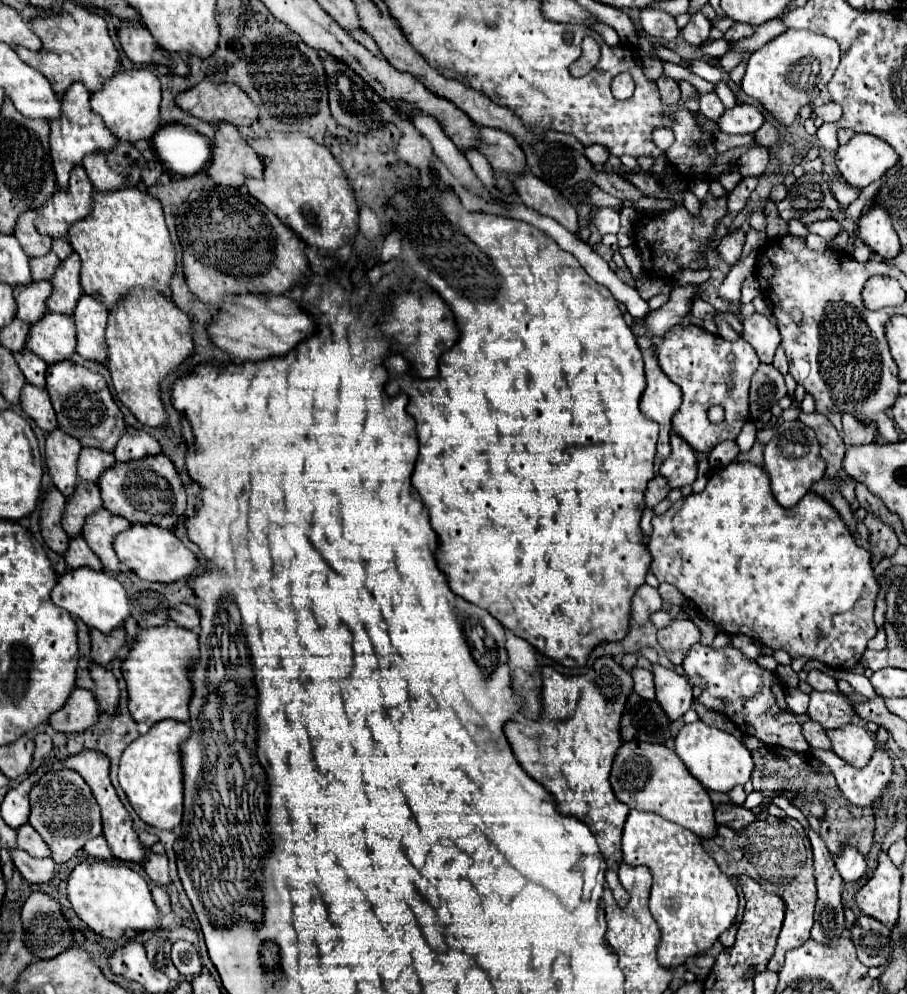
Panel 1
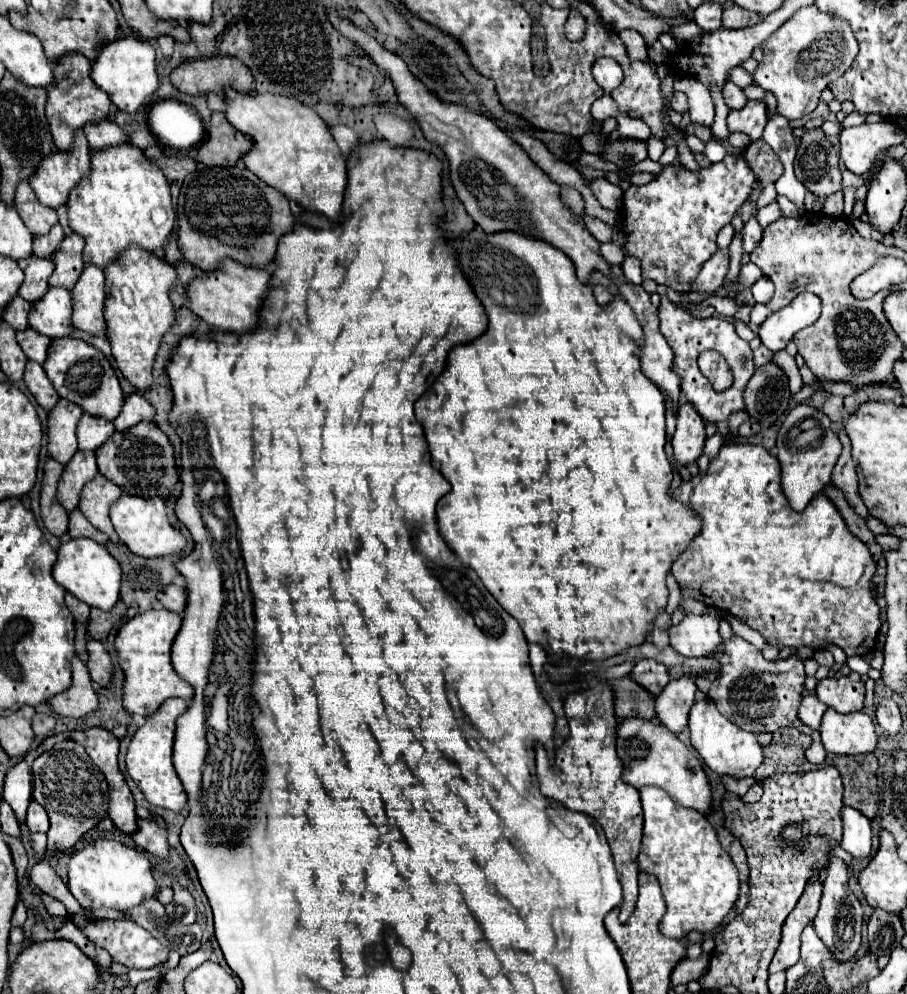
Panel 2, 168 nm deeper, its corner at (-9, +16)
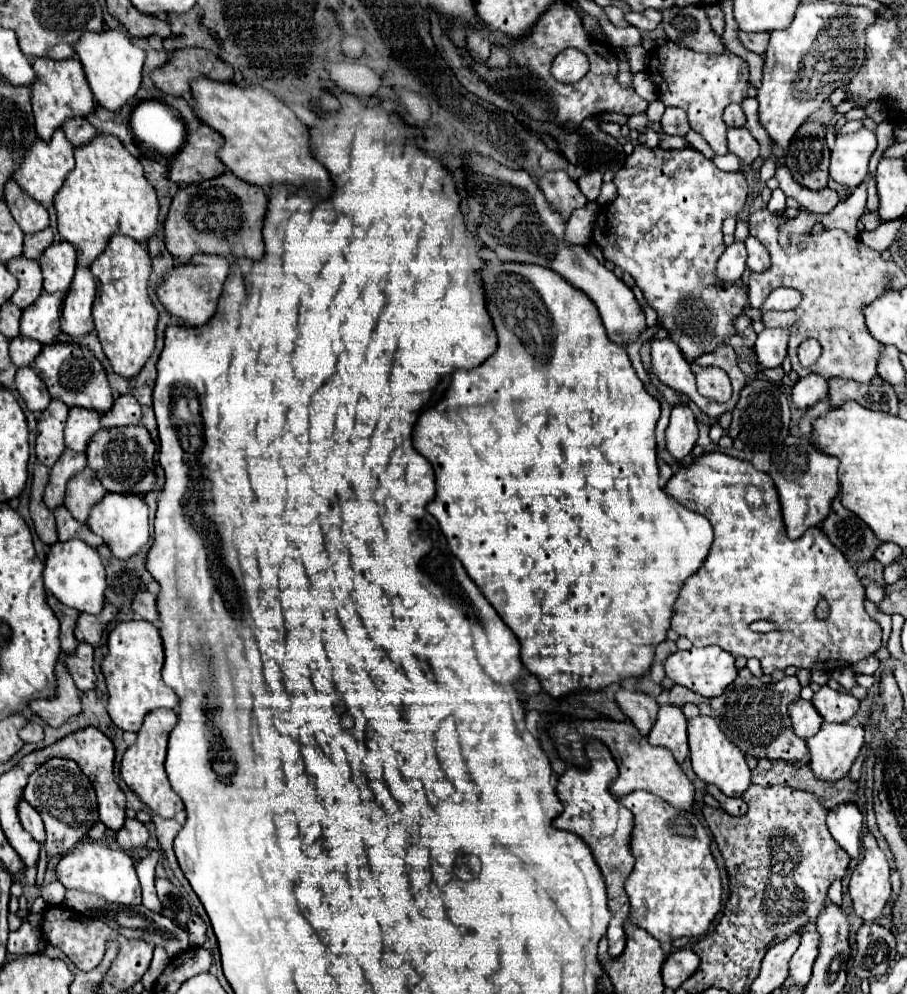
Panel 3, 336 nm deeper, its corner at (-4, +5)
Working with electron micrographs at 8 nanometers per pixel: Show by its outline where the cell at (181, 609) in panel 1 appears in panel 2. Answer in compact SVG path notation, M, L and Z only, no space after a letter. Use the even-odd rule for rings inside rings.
M175 584L165 586L163 592L159 594L159 602L161 602L167 610L177 612L177 614L183 616L185 608L187 608L187 590L185 590L183 586L175 586Z

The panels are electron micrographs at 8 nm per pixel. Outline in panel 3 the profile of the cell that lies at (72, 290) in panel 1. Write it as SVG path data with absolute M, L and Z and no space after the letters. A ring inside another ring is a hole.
M52 243L38 259L44 275L44 289L48 293L66 293L70 289L76 269L76 249L66 243Z

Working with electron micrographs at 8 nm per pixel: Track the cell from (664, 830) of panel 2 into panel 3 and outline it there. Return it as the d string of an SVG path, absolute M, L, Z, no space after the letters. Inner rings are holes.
M634 791L634 793L628 793L626 797L620 797L618 801L620 801L626 809L630 809L632 815L634 815L634 827L632 827L632 835L630 835L630 853L634 855L636 861L634 861L632 873L630 873L628 879L626 879L626 893L628 893L628 897L630 897L630 905L632 905L632 909L630 909L630 913L628 913L628 921L634 923L634 925L638 925L638 927L642 927L642 929L646 929L646 931L648 931L654 939L658 939L660 943L672 943L672 941L678 939L678 937L700 937L700 935L704 935L704 933L710 929L712 919L714 919L716 913L720 911L720 897L722 897L720 871L718 871L716 861L714 861L712 851L710 851L710 835L706 833L706 829L702 827L702 823L696 819L694 813L676 809L676 807L672 807L670 803L662 801L660 797L656 797L656 795L648 793L648 791Z

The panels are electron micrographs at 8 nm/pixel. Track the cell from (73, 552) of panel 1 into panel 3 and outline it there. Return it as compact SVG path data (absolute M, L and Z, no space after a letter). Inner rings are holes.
M56 507L54 509L54 517L56 517L56 527L58 527L58 539L60 541L68 541L68 539L74 539L74 537L80 537L82 541L86 541L90 547L98 547L102 545L102 537L94 535L88 525L84 523L78 523L70 511L66 507Z

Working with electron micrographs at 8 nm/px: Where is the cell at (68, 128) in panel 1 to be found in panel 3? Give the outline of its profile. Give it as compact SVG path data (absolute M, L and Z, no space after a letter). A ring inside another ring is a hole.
M76 57L64 61L52 59L32 59L32 67L36 71L36 81L30 83L32 91L32 111L34 111L34 125L40 139L50 141L52 133L64 123L64 119L72 117L88 117L94 111L94 97L86 83L82 63Z

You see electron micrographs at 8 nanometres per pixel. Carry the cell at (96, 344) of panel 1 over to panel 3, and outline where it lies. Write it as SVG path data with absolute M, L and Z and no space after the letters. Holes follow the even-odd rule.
M78 269L62 305L62 319L60 319L62 333L70 337L84 337L94 331L92 323L94 295L96 295L96 283L92 273L88 269Z

